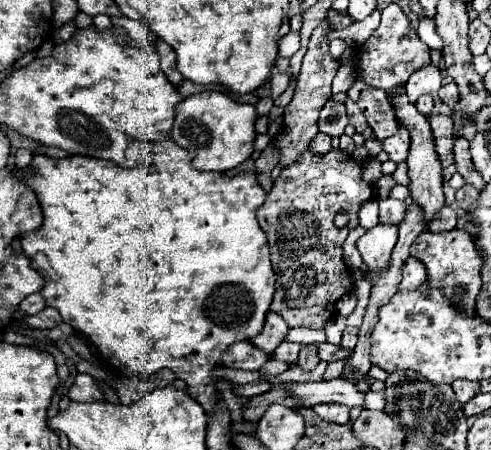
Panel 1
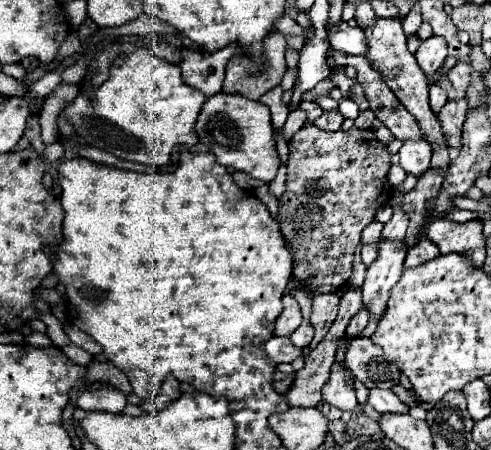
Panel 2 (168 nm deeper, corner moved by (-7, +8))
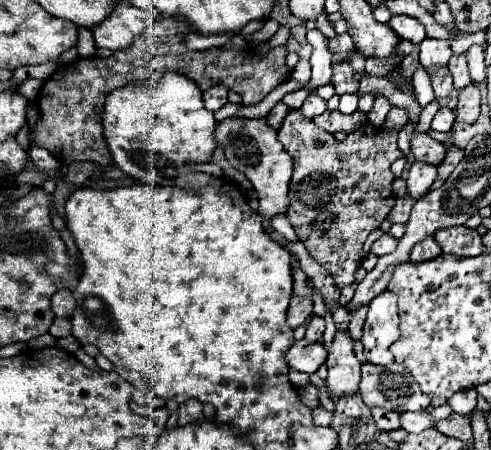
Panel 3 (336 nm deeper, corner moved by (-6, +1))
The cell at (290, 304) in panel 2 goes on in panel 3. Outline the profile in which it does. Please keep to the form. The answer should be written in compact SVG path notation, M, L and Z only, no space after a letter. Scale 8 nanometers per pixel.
M293 297L289 303L289 309L287 309L287 325L291 329L297 329L309 317L311 311L313 311L313 299L311 297L305 297L305 299Z

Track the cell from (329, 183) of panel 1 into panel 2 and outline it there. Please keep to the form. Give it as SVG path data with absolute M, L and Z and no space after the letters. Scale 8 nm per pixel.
M304 124L294 136L288 154L288 182L286 194L280 198L278 222L282 236L296 248L294 254L294 278L308 284L312 292L338 292L346 286L352 274L352 256L360 242L362 230L374 220L374 214L384 206L394 188L388 184L386 174L392 166L392 154L386 144L376 140L374 128L350 128L324 132L314 124Z

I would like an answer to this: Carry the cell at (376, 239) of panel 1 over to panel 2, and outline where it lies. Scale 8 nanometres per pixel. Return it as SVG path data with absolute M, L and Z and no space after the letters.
M380 240L378 260L366 268L366 282L362 286L364 308L380 320L386 312L386 302L392 286L400 280L404 270L406 250L396 240Z

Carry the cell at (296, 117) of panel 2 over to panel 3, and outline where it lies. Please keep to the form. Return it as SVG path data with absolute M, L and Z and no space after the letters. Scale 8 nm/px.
M309 93L309 97L305 99L305 103L301 105L301 109L299 109L299 111L301 111L307 119L313 119L313 117L321 115L325 109L327 109L327 107L325 107L325 101L323 101L319 95Z

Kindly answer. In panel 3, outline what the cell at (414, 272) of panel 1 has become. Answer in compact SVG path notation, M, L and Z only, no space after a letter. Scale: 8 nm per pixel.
M433 237L423 239L423 243L417 243L417 247L411 251L411 263L421 263L421 261L431 261L441 255L441 247L435 243Z

